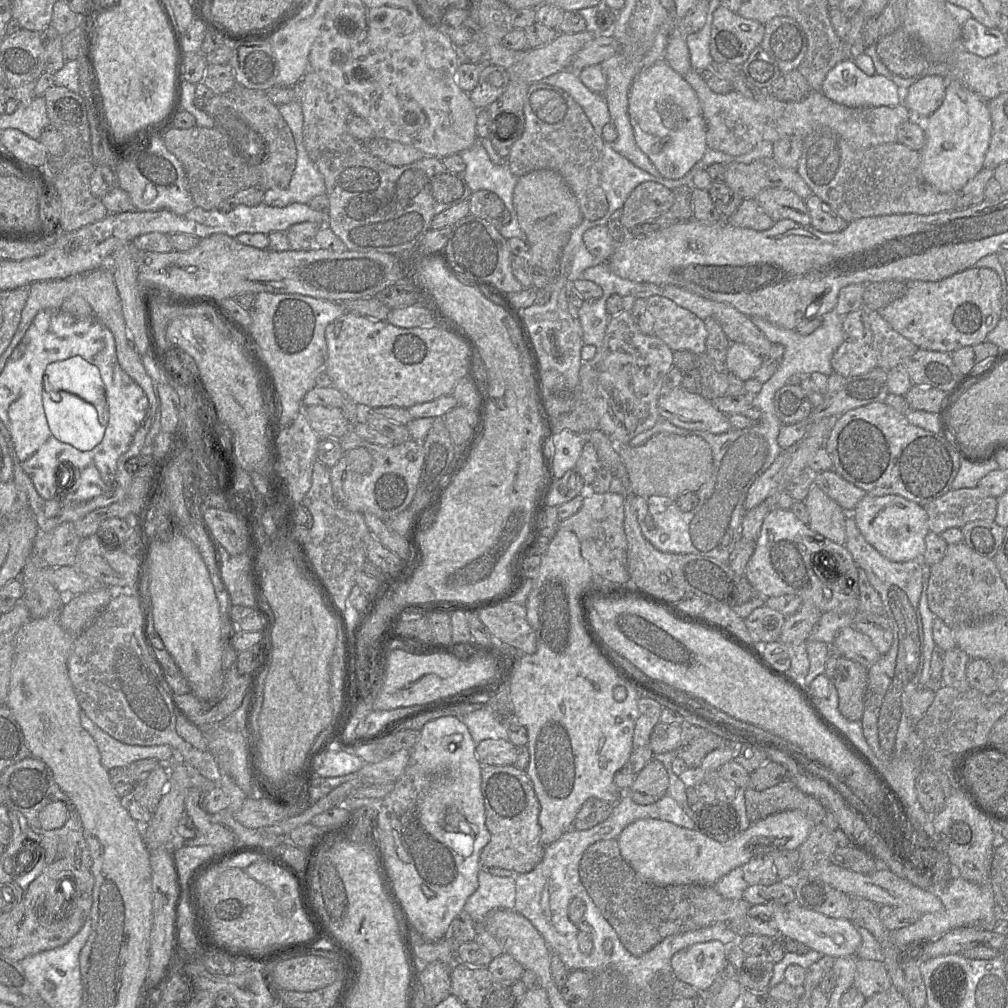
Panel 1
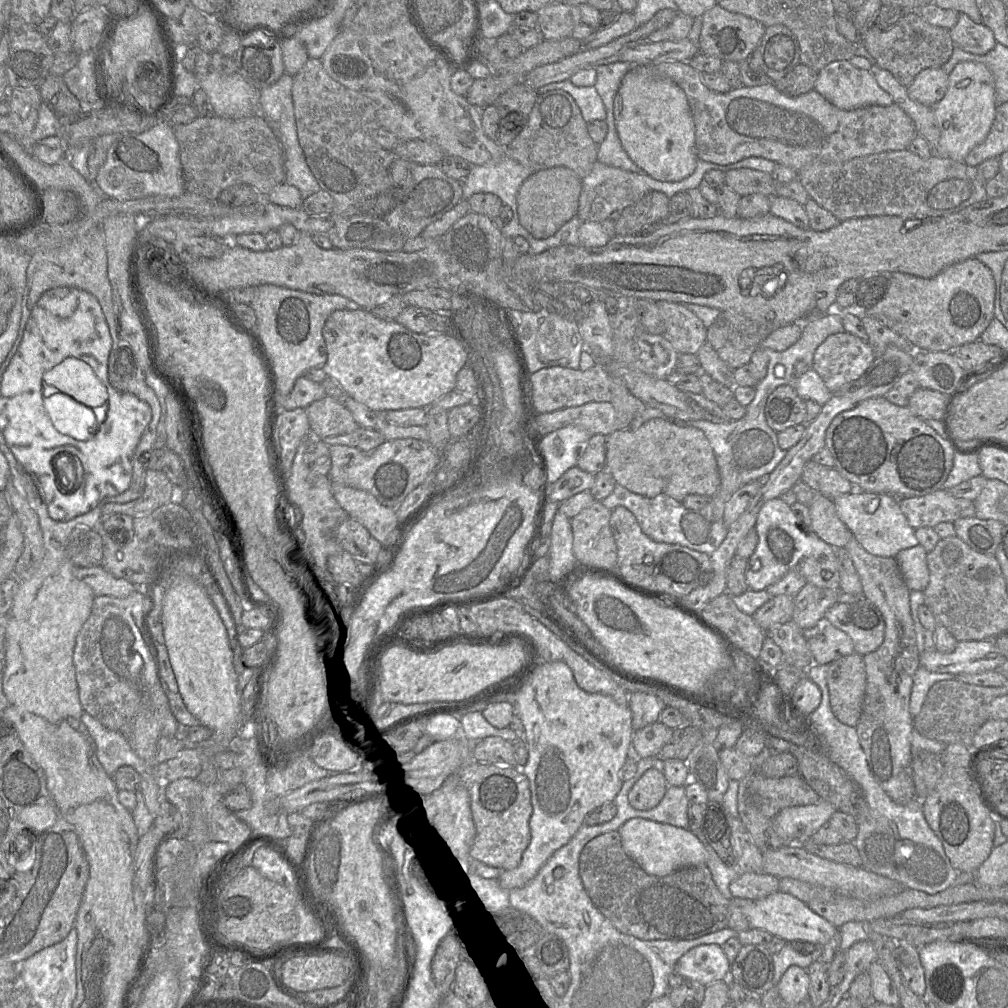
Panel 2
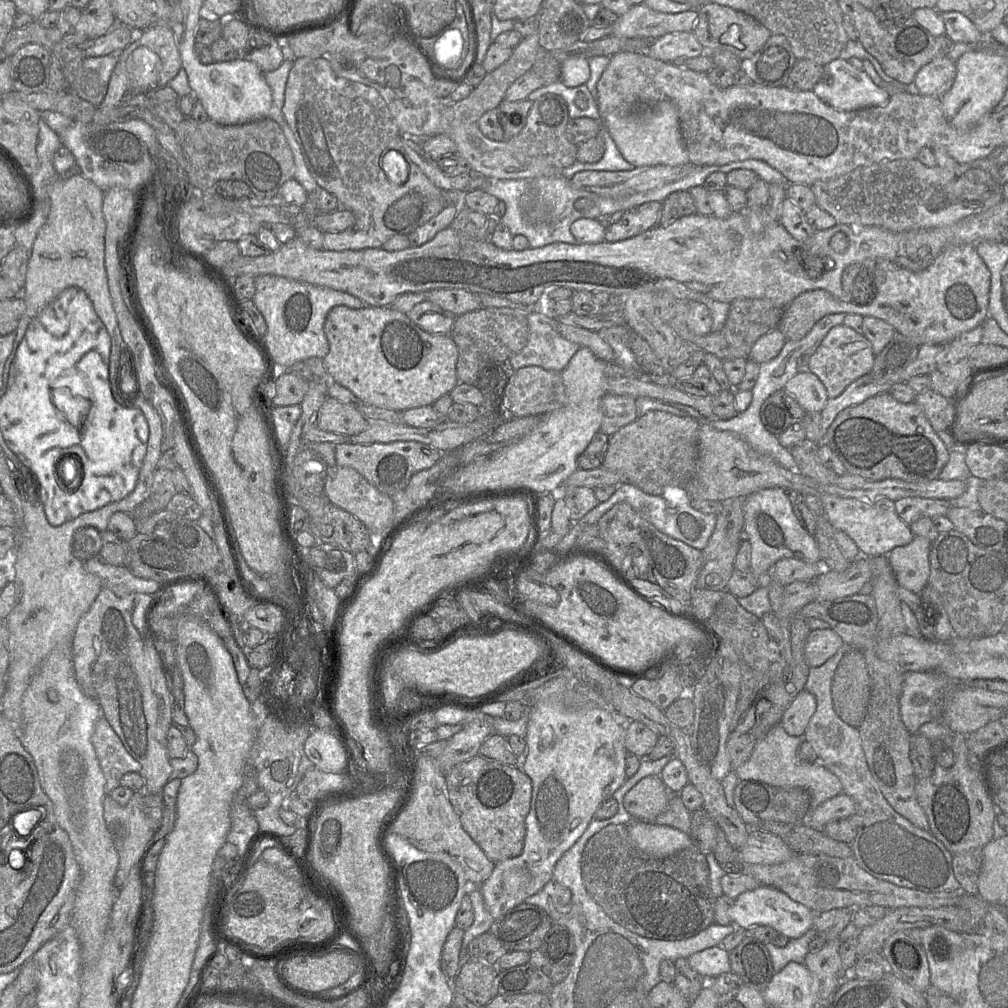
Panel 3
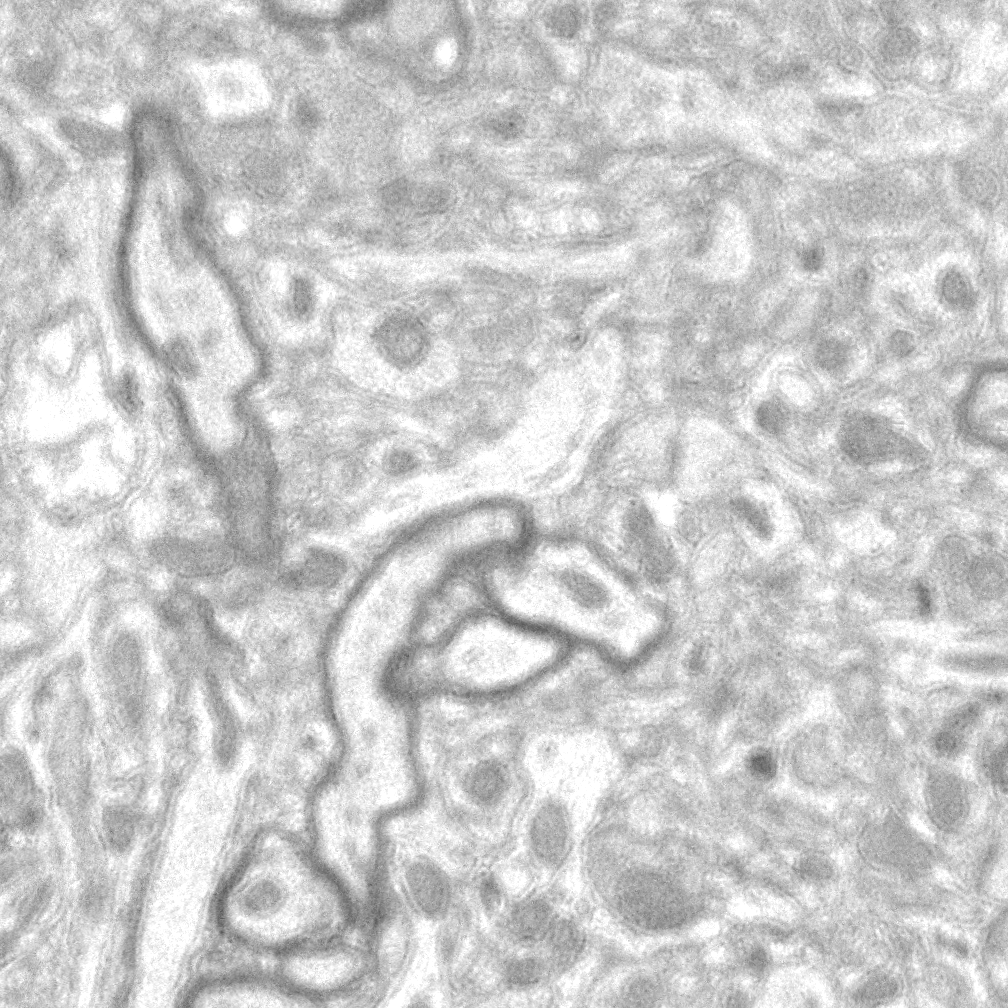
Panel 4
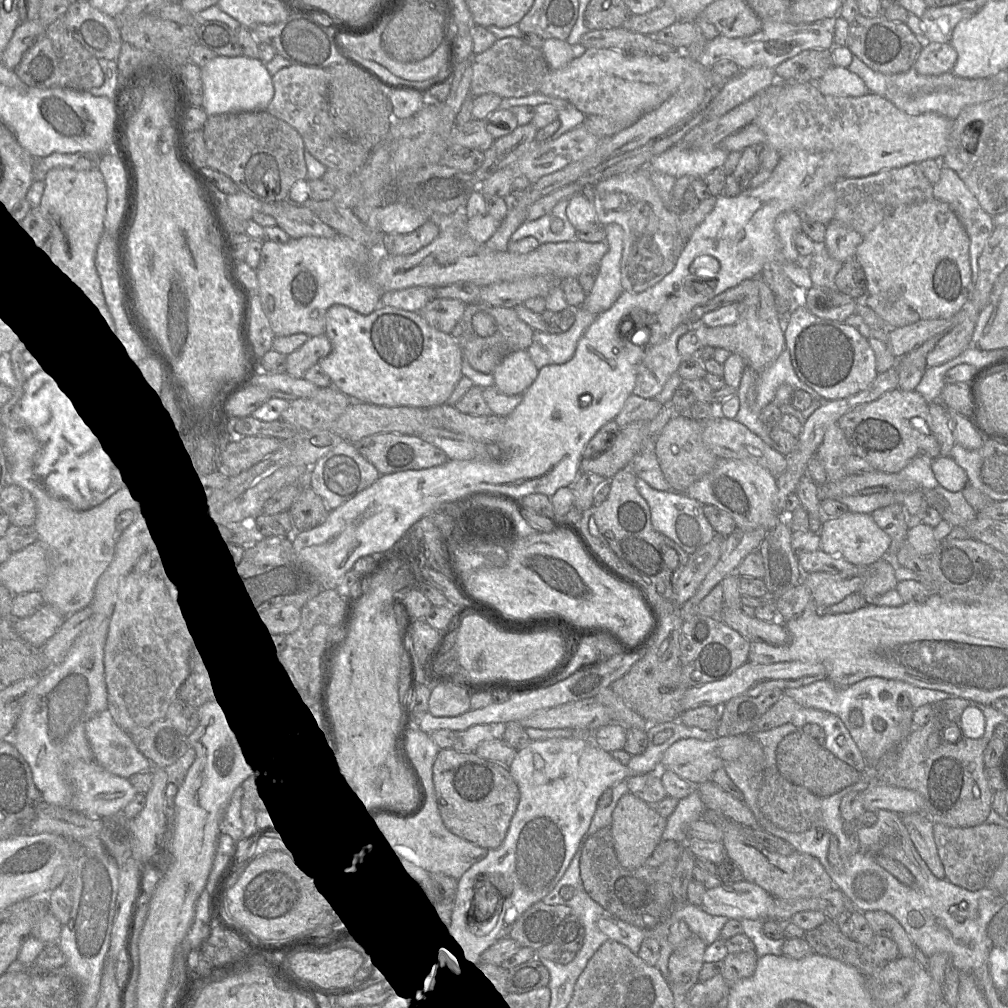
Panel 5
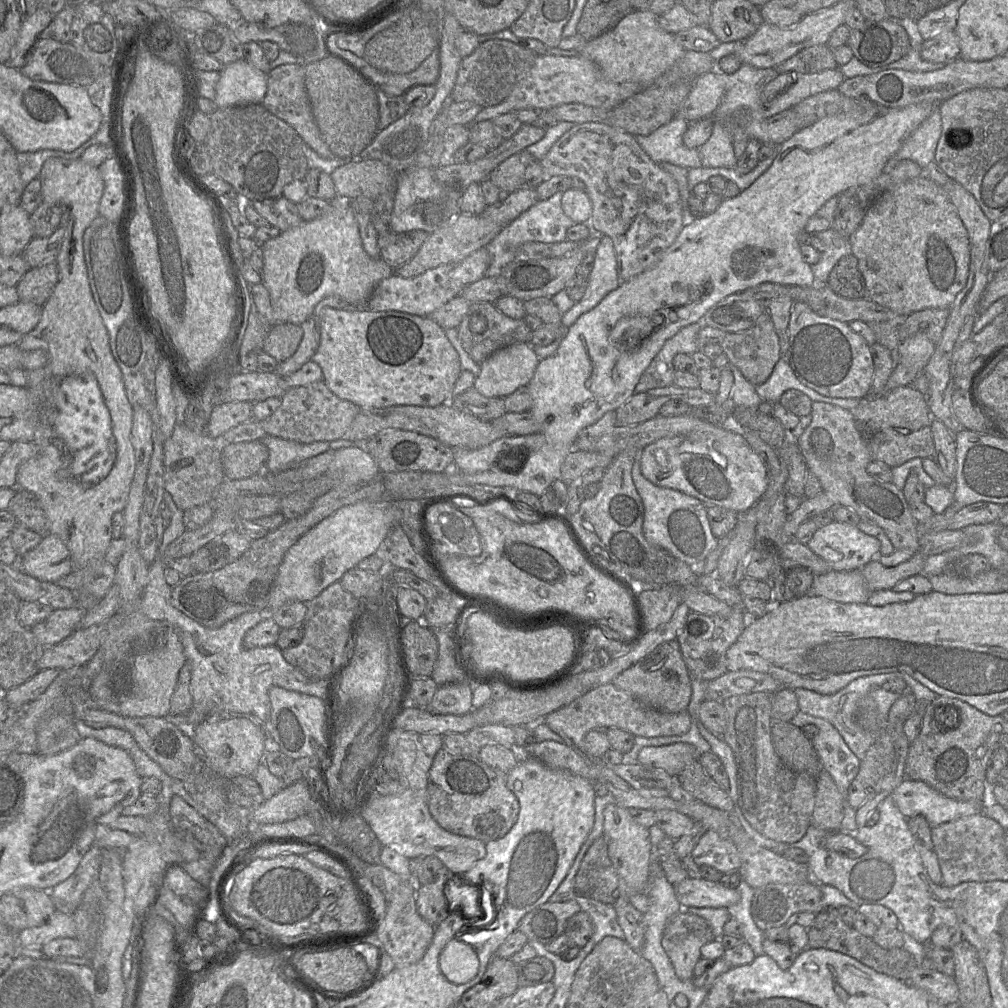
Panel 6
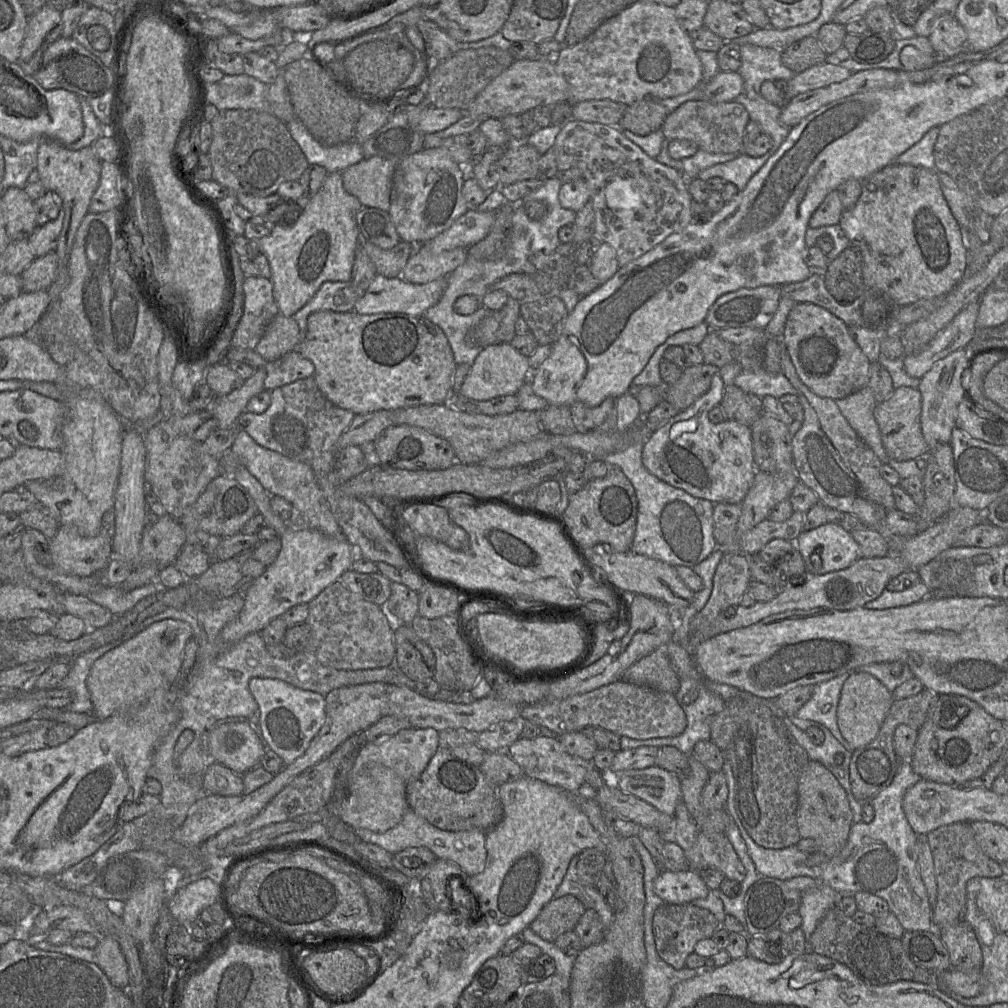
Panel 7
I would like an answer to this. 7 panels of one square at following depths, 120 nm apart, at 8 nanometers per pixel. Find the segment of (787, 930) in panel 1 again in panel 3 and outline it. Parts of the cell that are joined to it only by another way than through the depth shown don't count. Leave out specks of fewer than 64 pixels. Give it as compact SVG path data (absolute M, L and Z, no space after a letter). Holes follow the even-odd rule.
M760 885L740 894L729 911L732 923L741 929L752 926L768 926L789 939L799 938L813 927L812 911L805 905L792 900L787 894L774 887Z

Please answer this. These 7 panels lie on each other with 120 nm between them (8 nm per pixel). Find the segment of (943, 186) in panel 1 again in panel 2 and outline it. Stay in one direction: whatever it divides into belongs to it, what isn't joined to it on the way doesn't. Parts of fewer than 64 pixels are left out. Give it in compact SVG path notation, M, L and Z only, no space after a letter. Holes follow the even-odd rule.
M979 62L958 63L949 74L948 89L945 96L933 106L934 116L940 129L940 139L934 154L964 162L968 153L987 137L995 119L996 107L994 78L990 70Z

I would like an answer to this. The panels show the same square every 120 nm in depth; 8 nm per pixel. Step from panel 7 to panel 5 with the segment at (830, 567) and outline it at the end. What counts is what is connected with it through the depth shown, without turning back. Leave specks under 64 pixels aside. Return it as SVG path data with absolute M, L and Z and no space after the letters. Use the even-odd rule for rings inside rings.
M848 511L841 516L825 518L819 531L820 550L839 556L855 566L870 566L887 555L890 536L881 529L871 513Z

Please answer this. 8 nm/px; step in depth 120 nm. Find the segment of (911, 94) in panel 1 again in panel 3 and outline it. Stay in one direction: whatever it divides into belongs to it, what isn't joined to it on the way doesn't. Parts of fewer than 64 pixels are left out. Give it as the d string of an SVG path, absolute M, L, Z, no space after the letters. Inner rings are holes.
M948 56L935 58L917 72L912 89L920 95L941 98L952 87L955 77L955 62Z

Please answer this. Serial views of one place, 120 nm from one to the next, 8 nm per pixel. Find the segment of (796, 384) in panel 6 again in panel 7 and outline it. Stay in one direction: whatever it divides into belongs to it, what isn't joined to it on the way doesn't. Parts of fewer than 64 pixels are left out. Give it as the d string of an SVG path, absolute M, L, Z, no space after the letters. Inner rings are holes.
M763 367L758 370L743 370L735 378L734 384L745 393L764 397L767 395L780 398L785 394L795 394L796 389L783 372L769 373Z

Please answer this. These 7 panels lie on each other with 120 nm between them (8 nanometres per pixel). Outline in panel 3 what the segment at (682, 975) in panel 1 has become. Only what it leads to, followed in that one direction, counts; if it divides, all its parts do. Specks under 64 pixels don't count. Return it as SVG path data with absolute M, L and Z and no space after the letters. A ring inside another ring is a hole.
M721 944L689 956L688 962L693 970L711 980L731 971L729 954Z

